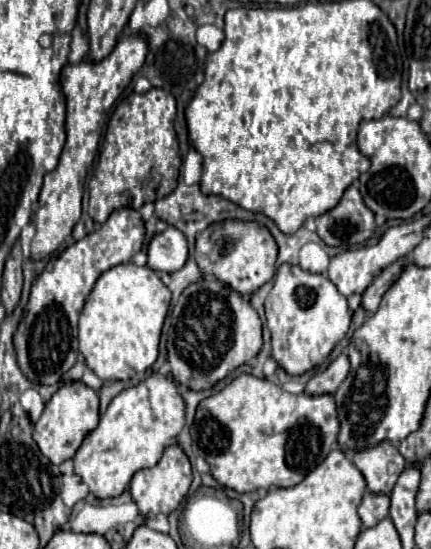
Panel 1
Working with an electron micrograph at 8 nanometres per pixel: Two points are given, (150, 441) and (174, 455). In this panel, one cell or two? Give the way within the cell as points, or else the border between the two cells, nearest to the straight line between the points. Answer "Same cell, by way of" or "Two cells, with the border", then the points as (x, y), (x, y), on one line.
Two cells, with the border (128, 490), (133, 475), (141, 469), (154, 467), (161, 460), (165, 449), (172, 442), (176, 441)

